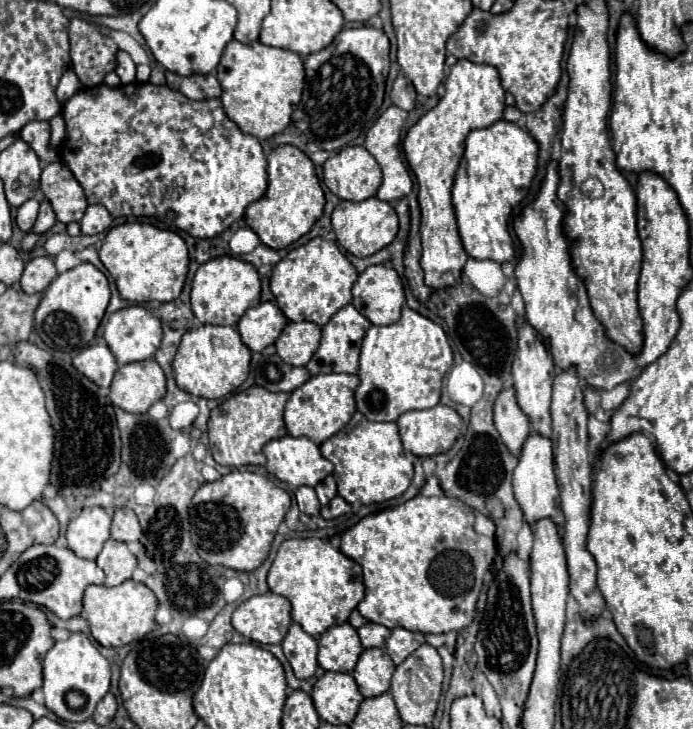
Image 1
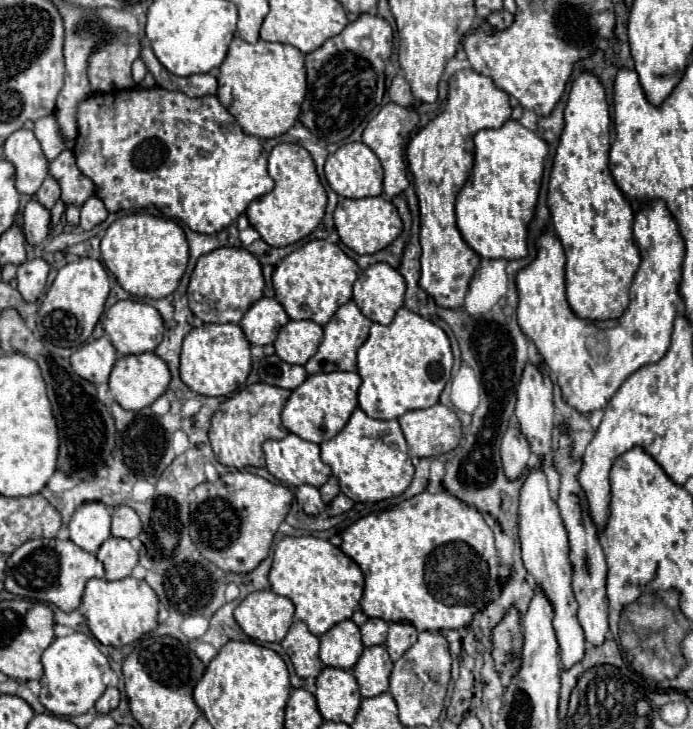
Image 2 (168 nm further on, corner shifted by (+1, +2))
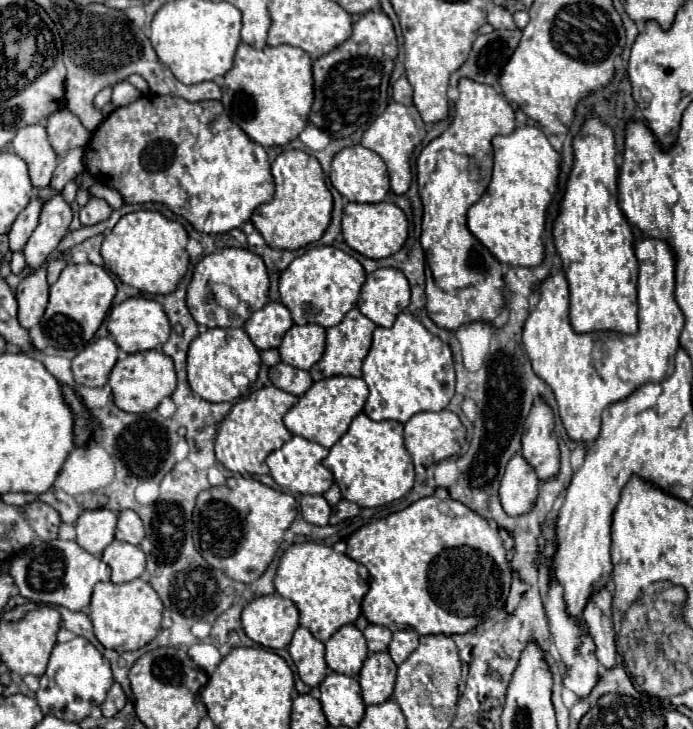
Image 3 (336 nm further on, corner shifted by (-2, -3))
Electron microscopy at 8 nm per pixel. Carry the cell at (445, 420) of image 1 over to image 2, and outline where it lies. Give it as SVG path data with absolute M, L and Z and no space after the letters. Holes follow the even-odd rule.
M441 403L427 409L407 411L399 417L399 423L403 423L409 453L415 457L437 457L449 453L461 439L461 421Z

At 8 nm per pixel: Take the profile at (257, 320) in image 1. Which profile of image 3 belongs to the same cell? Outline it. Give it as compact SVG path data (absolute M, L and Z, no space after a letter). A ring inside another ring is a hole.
M268 302L264 308L252 312L244 330L258 350L278 348L286 330L292 328L292 318L282 302Z

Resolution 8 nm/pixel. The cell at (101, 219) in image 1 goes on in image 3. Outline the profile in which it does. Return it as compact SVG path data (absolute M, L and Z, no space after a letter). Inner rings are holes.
M90 198L88 204L80 210L80 222L82 226L94 226L102 220L106 220L112 214L112 208L100 200L100 198Z

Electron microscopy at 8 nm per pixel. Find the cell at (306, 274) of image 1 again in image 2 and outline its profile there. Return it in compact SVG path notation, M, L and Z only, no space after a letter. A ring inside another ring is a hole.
M313 239L275 267L273 287L277 301L285 307L285 313L291 319L313 319L315 323L325 325L343 303L351 301L353 283L357 279L355 265L357 263L347 257L339 245Z

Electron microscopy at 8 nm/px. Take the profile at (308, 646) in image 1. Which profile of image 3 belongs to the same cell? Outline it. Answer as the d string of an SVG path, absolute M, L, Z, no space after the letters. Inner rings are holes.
M298 628L288 646L288 652L298 668L300 680L308 686L318 686L326 674L328 666L324 662L324 644L316 640L308 628Z

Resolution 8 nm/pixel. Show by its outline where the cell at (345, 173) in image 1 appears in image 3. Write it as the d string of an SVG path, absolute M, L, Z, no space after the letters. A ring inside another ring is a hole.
M360 144L352 148L344 148L334 156L332 170L330 170L330 182L348 202L382 202L390 190L390 180L388 180L384 160L376 152Z

